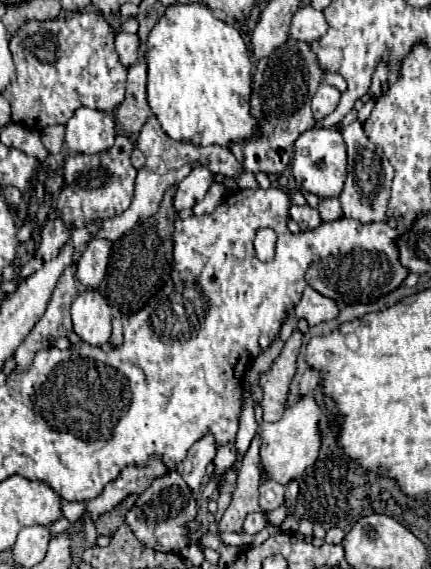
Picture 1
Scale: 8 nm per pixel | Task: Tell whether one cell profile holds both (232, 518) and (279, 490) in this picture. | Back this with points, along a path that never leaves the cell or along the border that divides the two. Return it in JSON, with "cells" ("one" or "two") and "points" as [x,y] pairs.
{"cells":"two","points":[[263,478],[261,486],[259,487],[258,502],[259,505],[264,509],[264,512]]}

